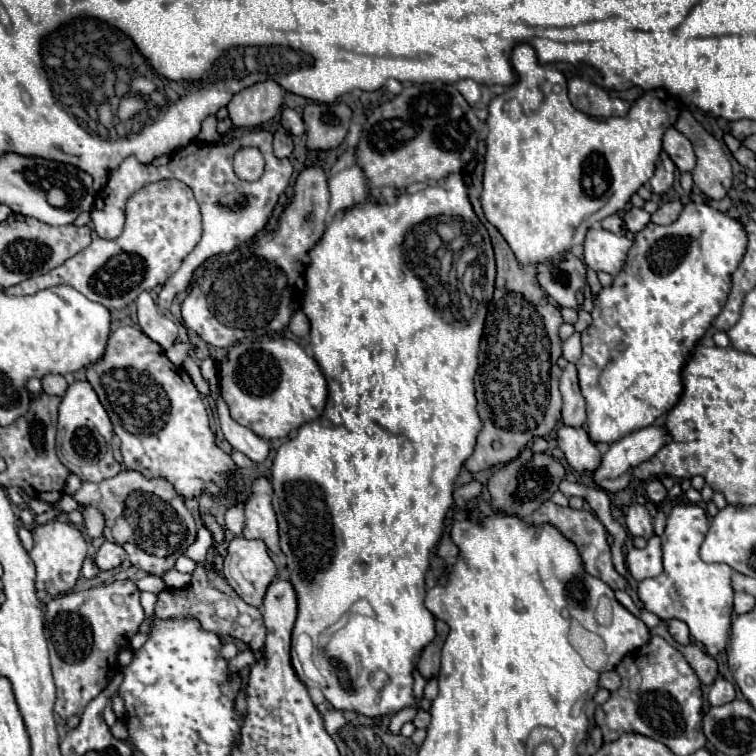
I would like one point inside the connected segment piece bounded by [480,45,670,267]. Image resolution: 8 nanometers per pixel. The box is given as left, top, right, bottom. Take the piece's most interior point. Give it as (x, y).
(550, 173)

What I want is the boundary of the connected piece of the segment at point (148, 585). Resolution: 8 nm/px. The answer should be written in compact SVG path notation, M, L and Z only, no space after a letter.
M146 575L146 577L138 579L138 581L136 581L136 587L138 587L140 591L152 591L152 593L160 593L160 591L166 589L164 581L162 581L158 575Z

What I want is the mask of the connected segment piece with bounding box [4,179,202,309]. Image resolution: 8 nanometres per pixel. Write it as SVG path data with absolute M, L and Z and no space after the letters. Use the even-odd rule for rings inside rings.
M176 179L150 183L128 201L124 233L118 239L94 237L84 251L60 267L4 291L8 295L34 295L48 287L70 285L90 301L102 303L108 309L124 309L142 291L152 291L154 287L164 285L166 279L178 271L182 259L196 247L200 233L200 209L190 187Z

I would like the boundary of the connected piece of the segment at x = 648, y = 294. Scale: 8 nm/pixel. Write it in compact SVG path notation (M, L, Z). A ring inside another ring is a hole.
M688 203L674 223L664 227L650 223L634 237L626 267L616 275L612 287L604 287L598 293L592 311L594 323L582 331L582 347L600 347L600 353L606 357L602 373L594 369L594 373L582 373L580 379L588 411L586 431L594 443L614 443L628 433L654 425L678 403L682 395L682 367L718 317L718 311L722 311L732 283L730 277L744 253L744 225L706 203ZM614 327L622 329L624 335L614 335Z

